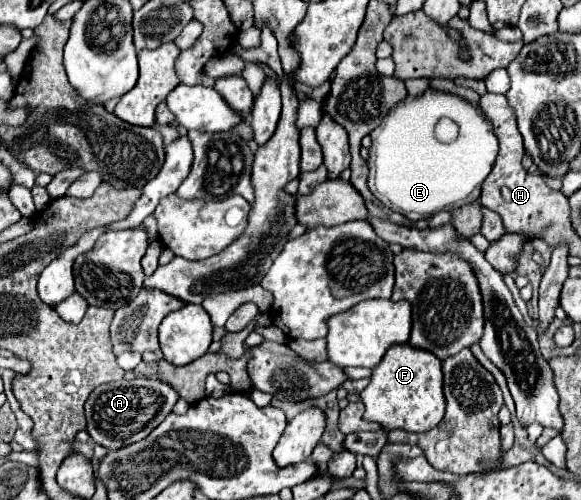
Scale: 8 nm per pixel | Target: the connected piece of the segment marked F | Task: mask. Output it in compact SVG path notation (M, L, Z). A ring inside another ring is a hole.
M401 343L389 347L381 363L373 367L371 381L363 389L361 399L365 403L365 419L377 421L383 429L405 429L405 431L429 431L445 415L445 397L443 397L443 373L441 359L427 349Z

